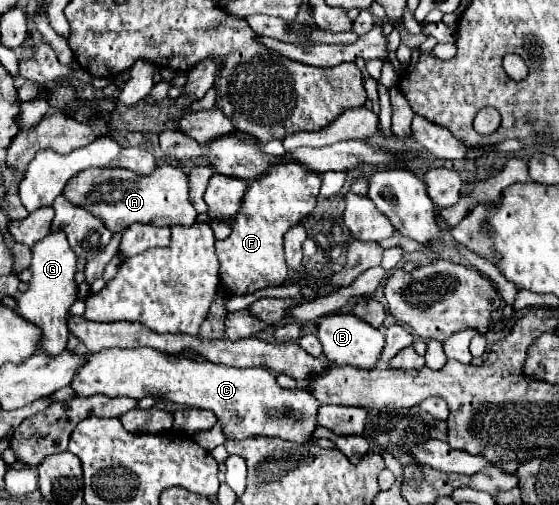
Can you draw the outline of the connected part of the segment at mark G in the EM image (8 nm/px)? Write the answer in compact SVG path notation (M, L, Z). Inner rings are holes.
M64 233L46 235L42 241L38 241L34 245L32 253L34 255L32 255L32 263L30 263L30 269L32 269L30 289L26 293L20 293L20 297L16 299L18 315L24 317L26 321L34 323L42 333L42 339L38 343L36 353L56 357L66 349L68 309L76 301L76 295L78 295L78 285L74 283L76 255L72 253Z

